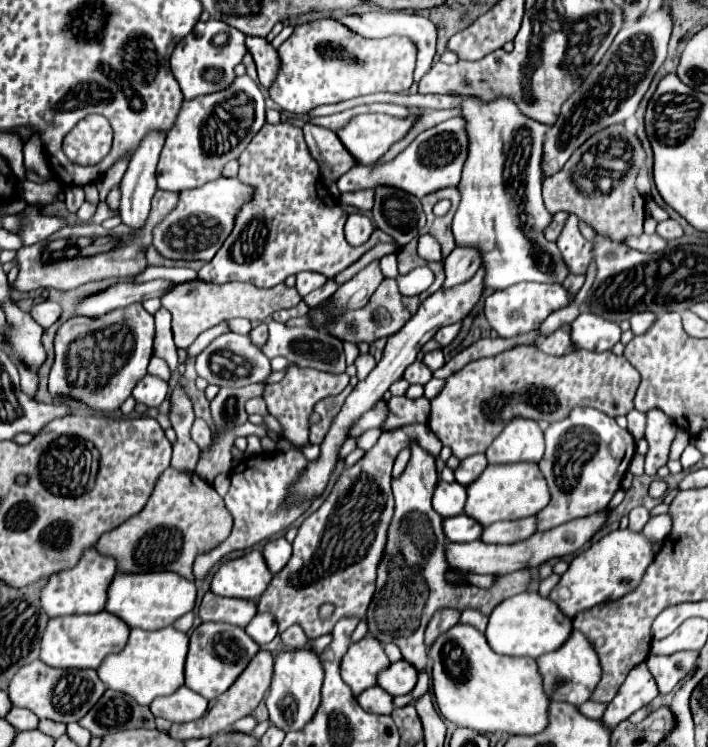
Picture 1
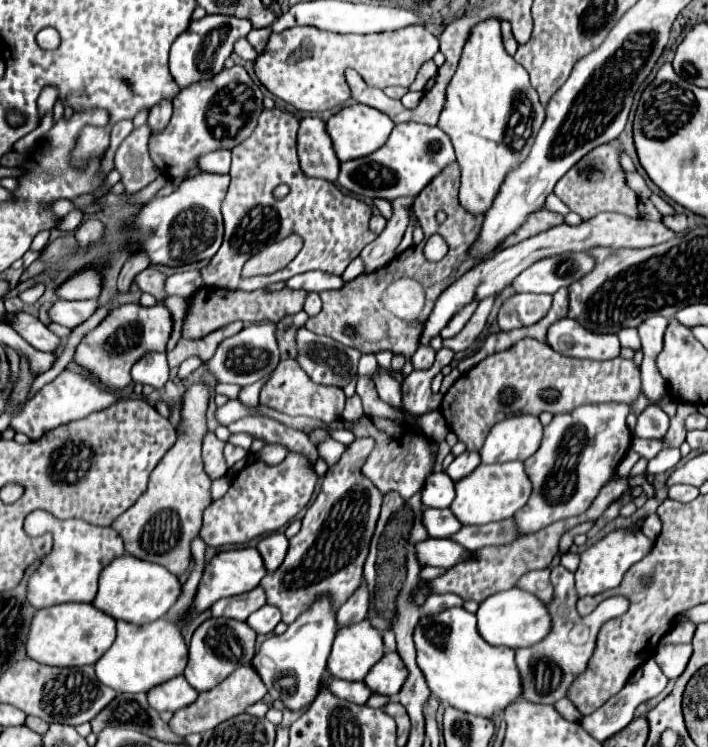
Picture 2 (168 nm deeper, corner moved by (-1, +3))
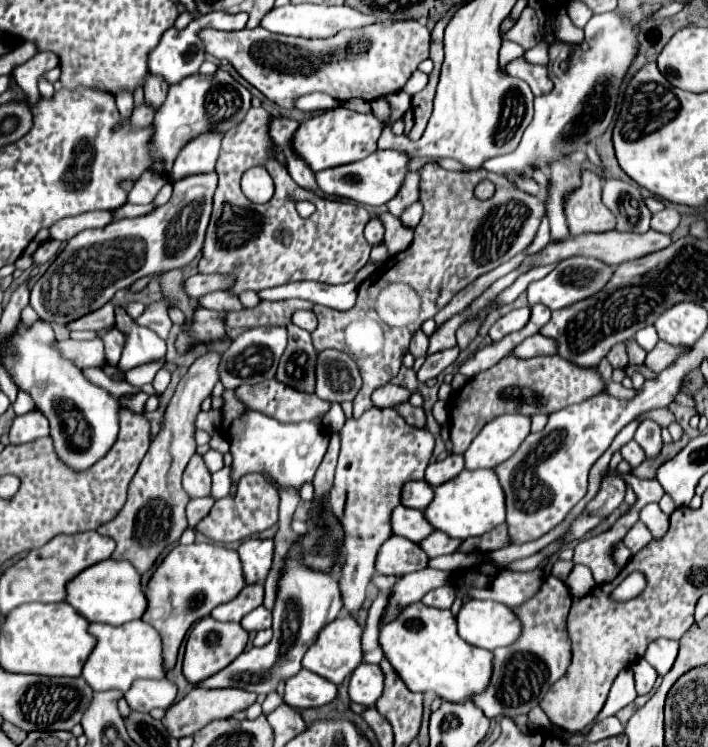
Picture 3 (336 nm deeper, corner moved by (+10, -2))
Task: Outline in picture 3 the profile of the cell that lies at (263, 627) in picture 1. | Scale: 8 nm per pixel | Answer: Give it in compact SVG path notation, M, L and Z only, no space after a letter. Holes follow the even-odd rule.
M261 605L257 609L253 609L243 621L241 621L243 629L245 631L261 631L261 629L267 629L271 627L271 613Z

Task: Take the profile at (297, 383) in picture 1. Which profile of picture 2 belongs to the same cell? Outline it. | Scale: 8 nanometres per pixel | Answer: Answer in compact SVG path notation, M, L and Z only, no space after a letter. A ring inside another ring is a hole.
M282 360L260 390L260 404L288 416L308 416L322 422L338 422L342 420L346 396L336 386L322 386L312 382L296 360Z

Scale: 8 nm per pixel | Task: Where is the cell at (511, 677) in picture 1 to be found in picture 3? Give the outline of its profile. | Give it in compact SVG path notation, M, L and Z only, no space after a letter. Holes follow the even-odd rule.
M409 605L379 633L383 653L411 691L433 691L449 703L463 703L483 693L493 675L493 653L465 643L457 633L457 619L447 609Z

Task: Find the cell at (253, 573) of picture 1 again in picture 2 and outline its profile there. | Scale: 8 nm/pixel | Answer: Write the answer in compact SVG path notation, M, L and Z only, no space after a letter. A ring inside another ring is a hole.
M238 548L238 550L226 550L226 552L218 552L204 568L202 572L202 578L200 578L200 584L198 584L198 590L196 590L196 596L194 596L194 602L192 606L188 608L188 616L184 618L182 624L188 624L190 618L194 614L200 614L204 610L208 610L214 602L218 602L220 598L228 598L228 596L238 596L238 594L244 594L244 592L250 592L254 590L260 580L266 576L266 568L264 568L264 562L262 562L262 556L258 554L256 548Z

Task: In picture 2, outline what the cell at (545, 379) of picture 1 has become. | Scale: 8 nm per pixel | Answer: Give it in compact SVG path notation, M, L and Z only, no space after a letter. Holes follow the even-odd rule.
M524 338L516 342L512 348L492 354L480 364L476 364L472 370L468 370L464 376L456 380L456 384L448 390L448 394L442 400L442 414L448 422L448 426L456 432L458 440L466 444L468 450L480 450L482 440L486 440L490 428L516 414L542 414L542 412L552 412L552 414L562 414L570 412L576 406L582 404L598 404L598 402L626 402L632 404L634 398L640 392L640 370L632 360L624 358L614 358L614 360L580 360L580 358L568 358L552 350L546 342L534 340L534 338Z

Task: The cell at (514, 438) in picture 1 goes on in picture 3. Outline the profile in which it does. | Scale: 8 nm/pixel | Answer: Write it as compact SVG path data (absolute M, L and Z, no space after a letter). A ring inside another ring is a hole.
M503 415L487 423L465 451L465 469L495 469L507 461L529 435L531 419Z

